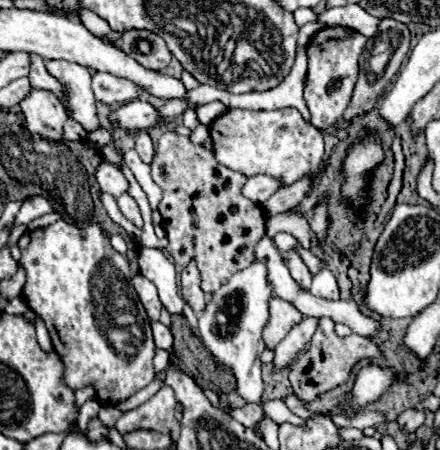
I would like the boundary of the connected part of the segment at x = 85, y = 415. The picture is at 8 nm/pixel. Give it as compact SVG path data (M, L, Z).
M92 397L92 399L88 399L88 401L80 407L80 415L78 415L76 425L78 425L82 431L86 431L88 421L90 421L92 417L96 417L96 415L98 415L98 409L100 409L100 403L98 403L94 397Z

